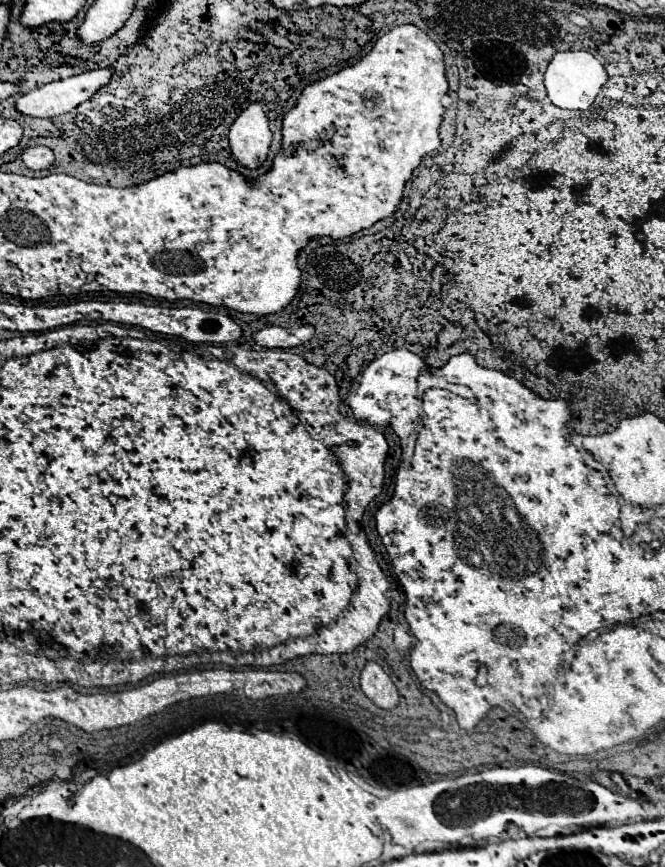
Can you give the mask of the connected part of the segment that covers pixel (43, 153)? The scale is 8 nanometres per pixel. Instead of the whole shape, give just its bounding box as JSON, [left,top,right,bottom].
[23,146,55,170]

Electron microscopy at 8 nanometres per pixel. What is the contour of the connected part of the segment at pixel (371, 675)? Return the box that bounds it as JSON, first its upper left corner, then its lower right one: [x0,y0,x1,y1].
[361,662,399,710]

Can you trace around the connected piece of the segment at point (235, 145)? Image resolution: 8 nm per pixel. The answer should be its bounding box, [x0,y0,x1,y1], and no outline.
[229,104,271,170]

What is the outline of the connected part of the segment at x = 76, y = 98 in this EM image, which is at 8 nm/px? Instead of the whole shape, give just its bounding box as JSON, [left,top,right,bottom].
[15,68,111,118]

